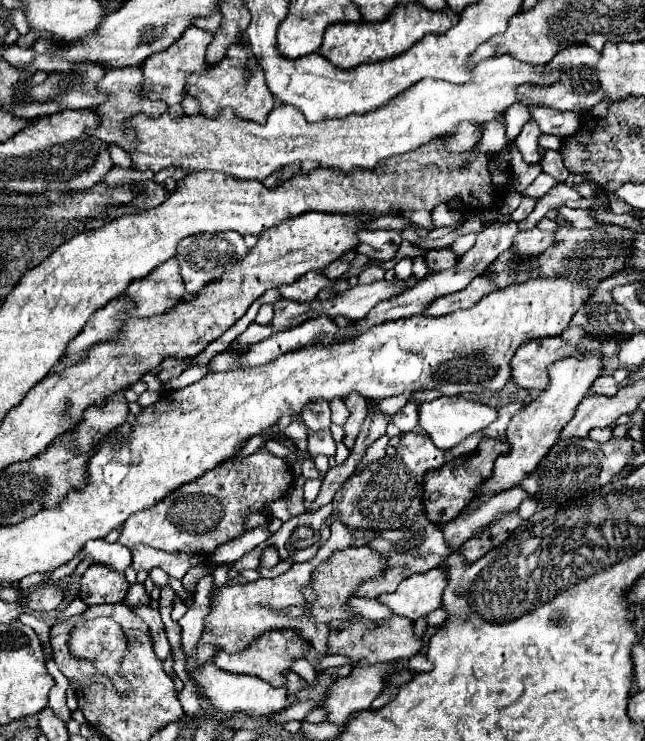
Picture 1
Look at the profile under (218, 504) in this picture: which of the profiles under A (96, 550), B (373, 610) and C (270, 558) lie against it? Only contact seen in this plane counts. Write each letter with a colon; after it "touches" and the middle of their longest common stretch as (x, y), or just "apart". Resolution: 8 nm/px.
A: touches (124, 545)
B: apart
C: apart

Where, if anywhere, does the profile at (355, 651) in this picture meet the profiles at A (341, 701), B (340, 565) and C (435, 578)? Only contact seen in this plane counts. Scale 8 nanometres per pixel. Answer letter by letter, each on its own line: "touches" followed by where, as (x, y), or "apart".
A: touches (372, 664)
B: touches (340, 619)
C: touches (404, 616)

